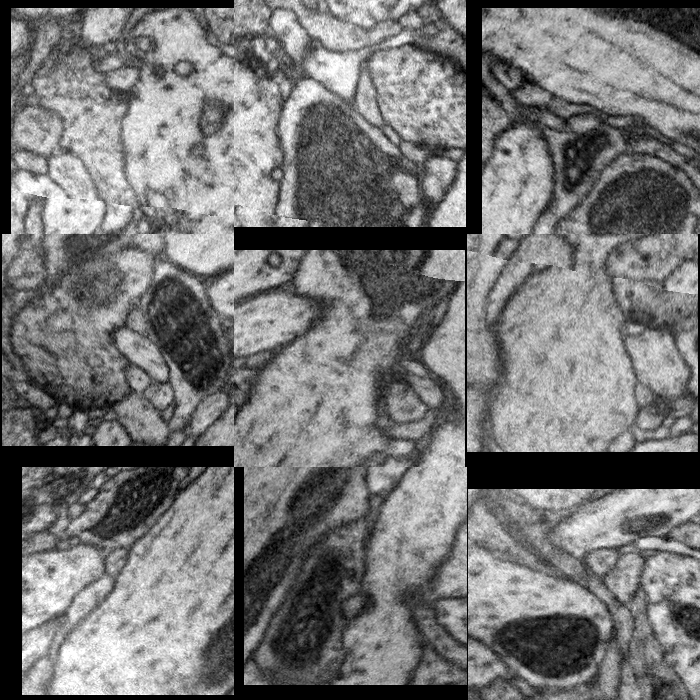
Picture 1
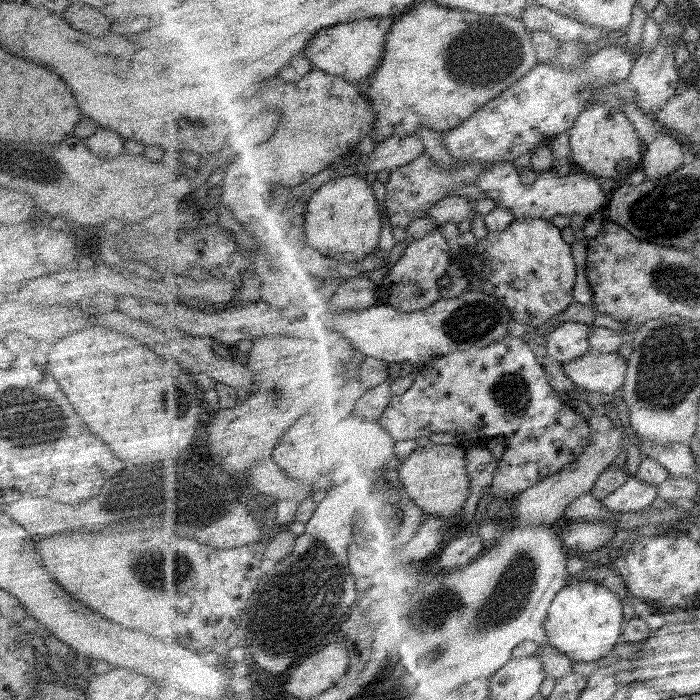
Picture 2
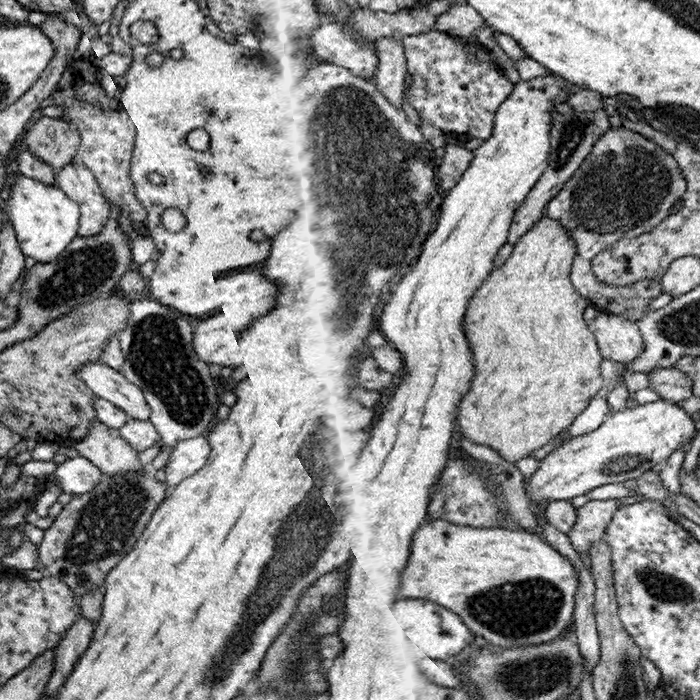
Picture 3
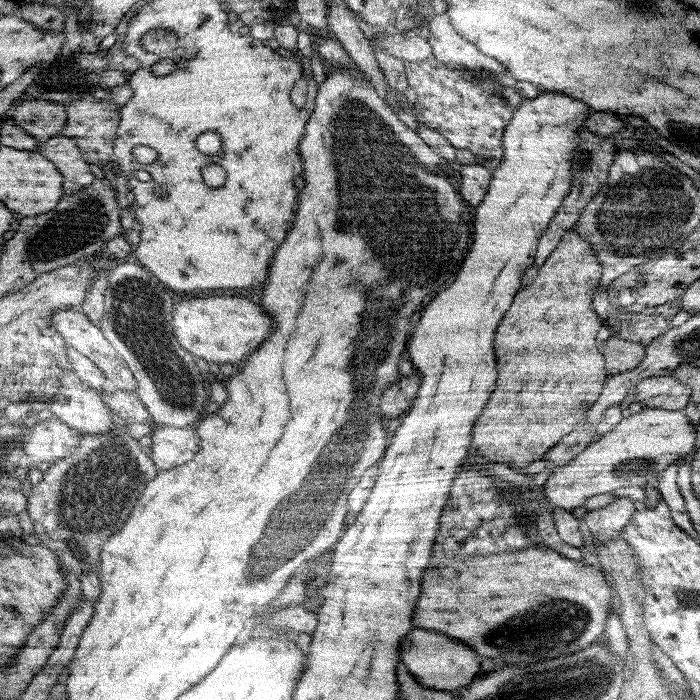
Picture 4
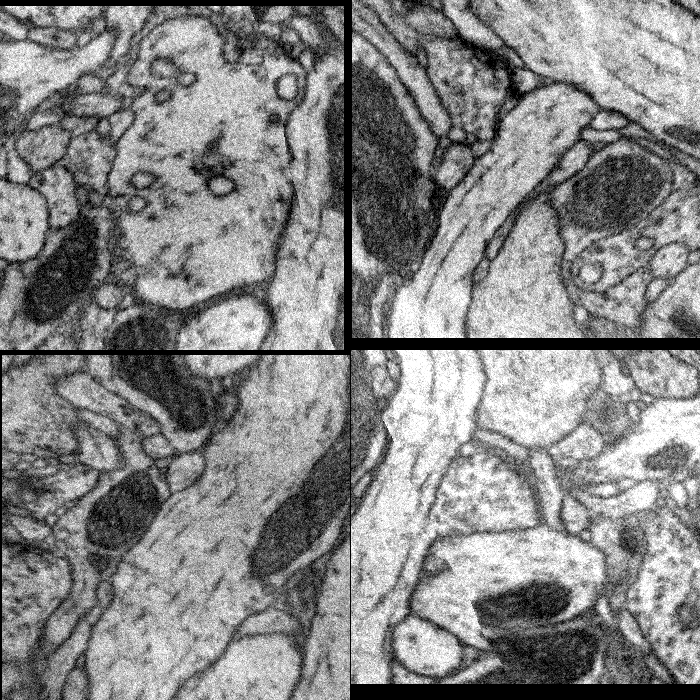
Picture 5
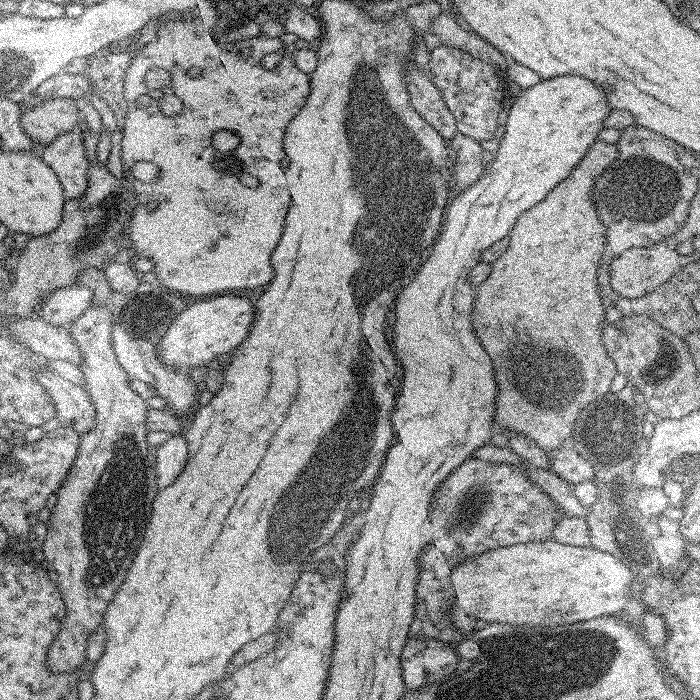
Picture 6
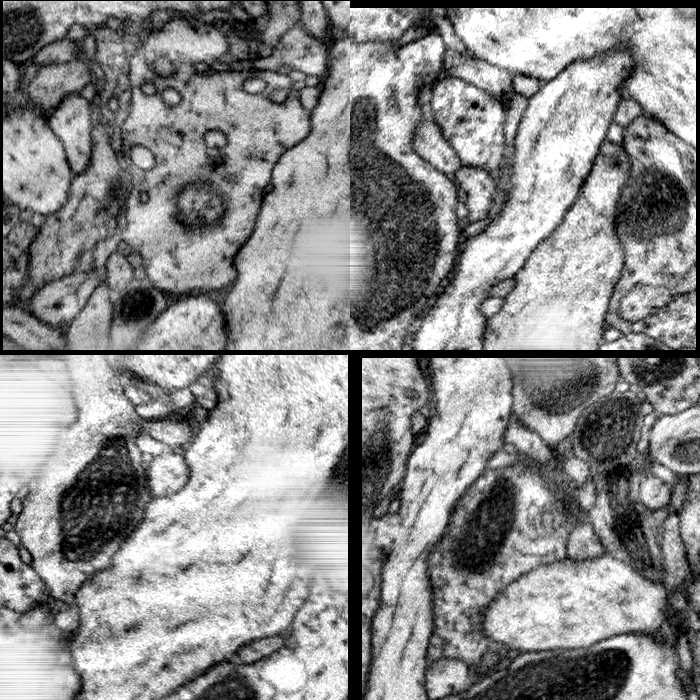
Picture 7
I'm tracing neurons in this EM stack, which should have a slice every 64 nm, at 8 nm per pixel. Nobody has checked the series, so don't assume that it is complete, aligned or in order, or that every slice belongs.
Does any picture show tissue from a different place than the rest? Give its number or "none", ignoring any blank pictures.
2

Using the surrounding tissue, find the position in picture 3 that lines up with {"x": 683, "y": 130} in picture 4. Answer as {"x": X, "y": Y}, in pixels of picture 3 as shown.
{"x": 673, "y": 109}

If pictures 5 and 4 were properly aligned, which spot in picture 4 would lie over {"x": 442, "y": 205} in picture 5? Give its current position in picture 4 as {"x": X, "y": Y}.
{"x": 478, "y": 217}

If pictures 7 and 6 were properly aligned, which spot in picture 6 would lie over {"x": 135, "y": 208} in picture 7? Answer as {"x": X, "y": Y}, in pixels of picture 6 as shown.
{"x": 142, "y": 220}

